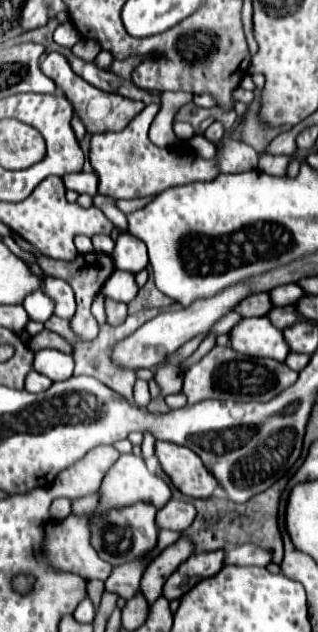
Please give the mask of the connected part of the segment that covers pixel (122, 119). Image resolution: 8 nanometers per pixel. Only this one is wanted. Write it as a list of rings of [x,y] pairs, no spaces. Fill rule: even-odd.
[[[50,52],[42,64],[40,64],[40,70],[50,76],[50,80],[56,82],[56,86],[64,92],[64,96],[70,100],[70,104],[74,106],[74,112],[78,116],[72,118],[72,128],[76,132],[76,138],[82,140],[84,132],[88,130],[90,134],[96,134],[96,132],[120,132],[126,128],[126,124],[138,114],[142,112],[144,104],[142,102],[136,102],[136,100],[128,100],[124,96],[118,96],[118,94],[108,94],[108,92],[102,92],[98,88],[94,88],[92,84],[88,84],[86,80],[82,80],[78,74],[74,74],[74,70],[70,68],[66,56],[62,56],[60,52]],[[86,126],[86,128],[84,128]]]

